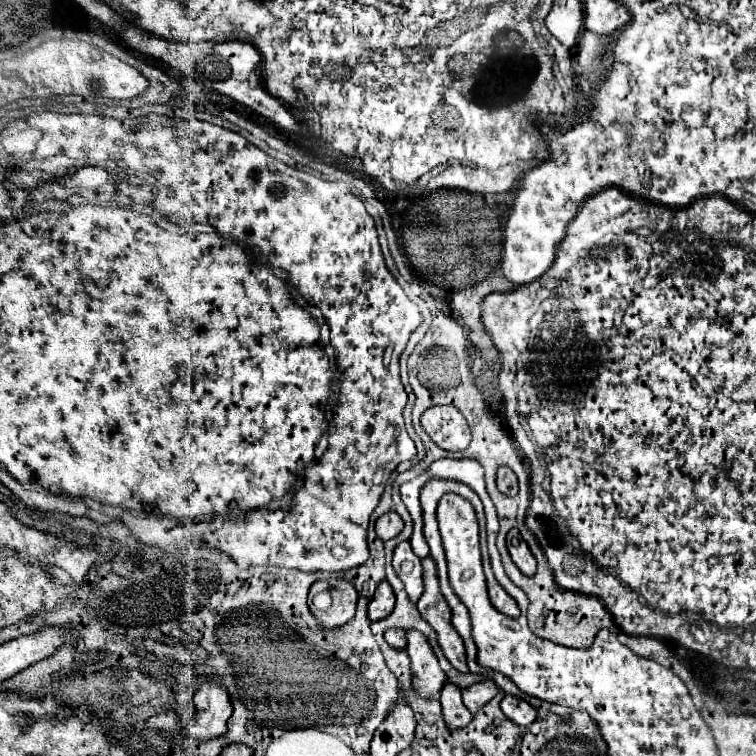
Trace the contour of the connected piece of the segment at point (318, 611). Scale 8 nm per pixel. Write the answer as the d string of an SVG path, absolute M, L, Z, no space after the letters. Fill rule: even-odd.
M331 577L317 581L309 591L309 611L323 629L337 629L355 617L357 591L345 581Z

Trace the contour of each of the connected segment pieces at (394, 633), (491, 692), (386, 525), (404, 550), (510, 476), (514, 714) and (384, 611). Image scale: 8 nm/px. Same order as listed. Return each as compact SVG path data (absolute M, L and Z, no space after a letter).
M389 629L389 631L385 633L385 641L387 641L393 649L399 649L399 651L403 651L405 645L407 645L405 631L401 631L401 629Z
M481 681L463 689L463 703L471 713L477 713L485 703L497 695L497 685L493 681Z
M389 511L375 521L375 533L381 541L389 541L389 539L397 537L401 533L401 529L403 529L403 519L395 511Z
M409 541L399 543L395 547L395 553L393 553L393 569L399 575L399 579L403 581L405 591L409 595L409 601L411 603L417 603L417 599L423 593L423 579L421 579L423 567L421 567L421 559L411 551Z
M501 467L497 471L497 489L501 493L505 493L507 497L515 497L517 495L517 477L509 467Z
M513 695L503 697L501 711L505 713L505 717L509 721L513 721L519 727L531 725L535 721L535 717L537 717L537 711L527 701L523 701L521 697L513 697Z
M383 581L383 583L377 587L377 591L375 591L375 595L373 595L371 603L369 603L369 619L371 619L371 621L385 619L385 617L393 611L393 607L395 607L393 589L389 587L387 581Z

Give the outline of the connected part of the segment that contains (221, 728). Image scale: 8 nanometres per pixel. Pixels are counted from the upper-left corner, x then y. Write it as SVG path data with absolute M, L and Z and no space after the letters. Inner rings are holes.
M211 681L207 685L201 685L195 695L195 707L195 723L187 725L187 735L193 735L197 741L209 741L227 733L227 717L231 717L231 703L227 701L227 691L221 685L215 685Z

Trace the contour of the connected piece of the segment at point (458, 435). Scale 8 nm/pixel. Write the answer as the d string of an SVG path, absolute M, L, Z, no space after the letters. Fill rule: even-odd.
M451 405L427 409L421 417L421 425L427 435L445 451L465 451L471 443L471 429L465 417Z

